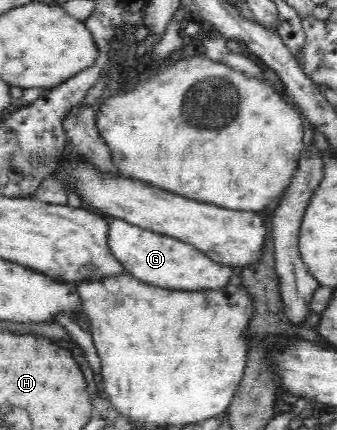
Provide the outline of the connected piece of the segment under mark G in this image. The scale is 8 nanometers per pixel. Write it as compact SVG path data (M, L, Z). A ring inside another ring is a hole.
M110 218L107 244L128 274L141 282L169 290L217 290L235 280L228 266L213 262L203 251L178 238L145 230L119 218Z

